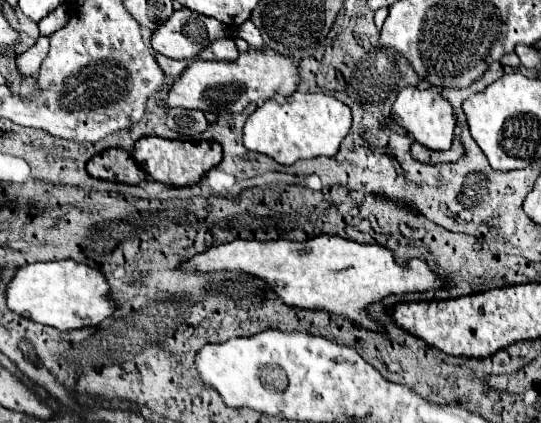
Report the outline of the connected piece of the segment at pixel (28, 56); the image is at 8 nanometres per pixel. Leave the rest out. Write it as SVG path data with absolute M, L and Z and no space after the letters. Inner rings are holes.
M39 37L29 51L25 51L23 55L17 57L17 71L19 71L19 75L21 77L37 75L39 65L41 65L43 57L47 55L47 51L49 51L49 39L47 37Z

